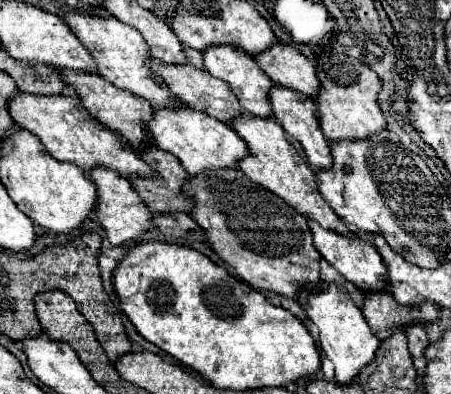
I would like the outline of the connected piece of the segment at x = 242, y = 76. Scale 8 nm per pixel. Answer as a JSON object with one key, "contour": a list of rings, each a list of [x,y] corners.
{"contour":[[[222,44],[222,46],[212,46],[212,48],[202,50],[202,60],[204,60],[204,68],[212,76],[228,82],[228,86],[232,88],[232,92],[236,94],[238,102],[242,104],[246,112],[250,112],[252,116],[260,116],[260,118],[268,118],[272,114],[270,98],[268,98],[272,80],[264,74],[264,70],[258,68],[252,56],[248,56],[246,52],[240,52],[240,48],[228,48],[228,44]]]}

